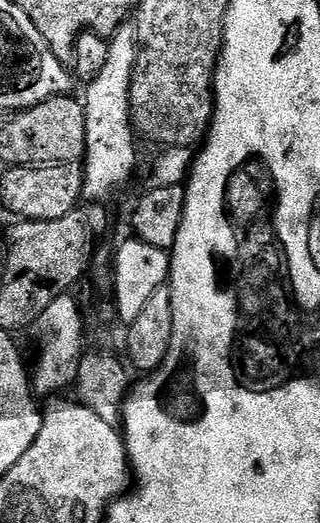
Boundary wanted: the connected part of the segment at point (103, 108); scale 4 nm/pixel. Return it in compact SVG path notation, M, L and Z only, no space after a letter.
M124 24L112 34L107 47L109 57L97 80L86 83L85 144L87 156L83 159L83 196L88 203L103 204L131 178L135 170L135 142L137 135L131 124L131 77L139 51L139 39L134 25Z

